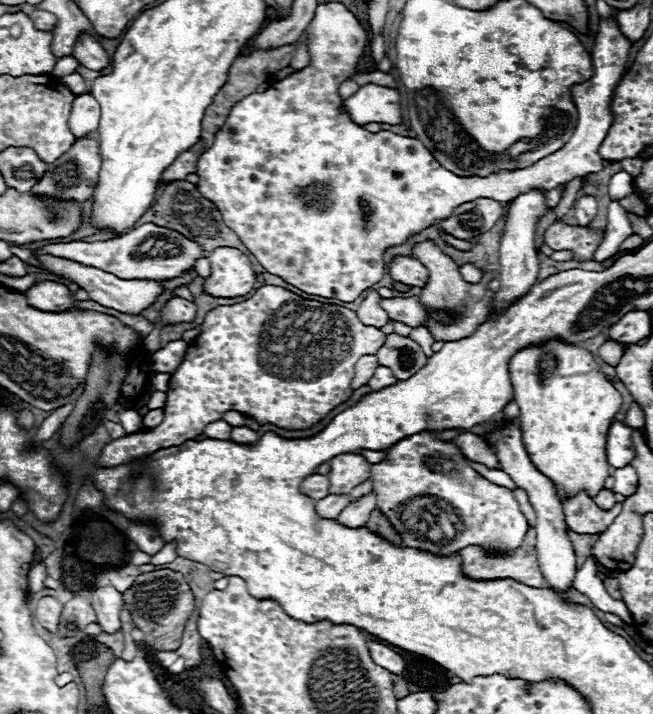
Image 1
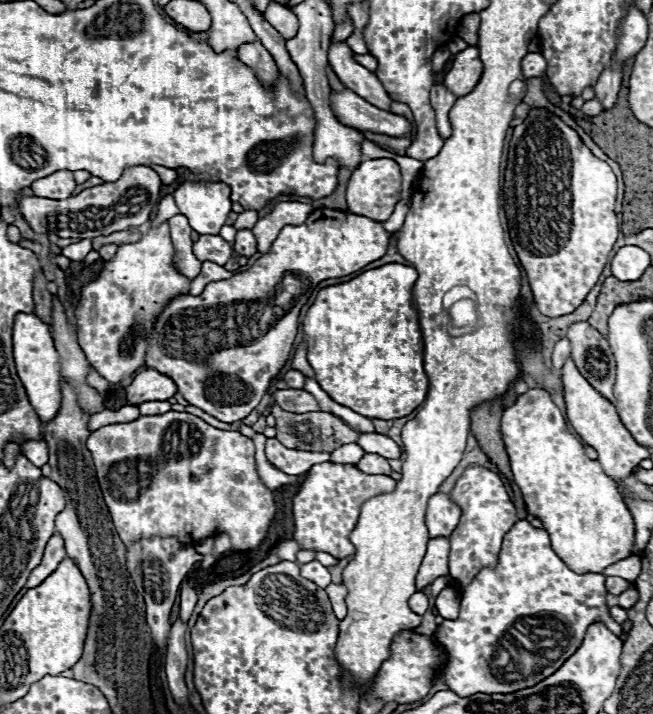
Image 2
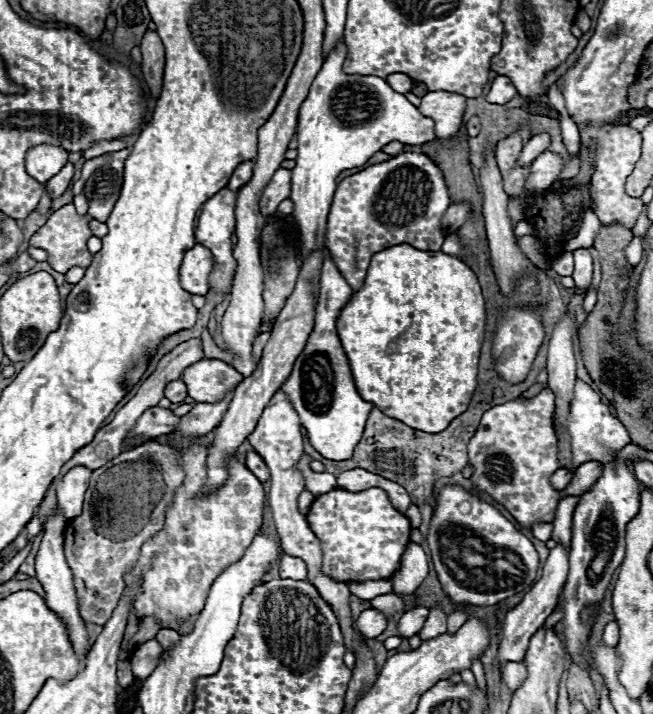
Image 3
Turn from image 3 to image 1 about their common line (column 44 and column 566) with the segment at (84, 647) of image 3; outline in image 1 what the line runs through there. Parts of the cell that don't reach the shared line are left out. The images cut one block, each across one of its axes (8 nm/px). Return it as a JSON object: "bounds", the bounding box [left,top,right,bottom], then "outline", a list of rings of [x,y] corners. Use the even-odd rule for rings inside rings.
{"bounds":[492,422,576,598],"outline":[[[518,422],[504,424],[504,430],[492,434],[494,438],[494,452],[498,456],[500,468],[514,480],[516,486],[522,486],[528,492],[528,500],[536,512],[536,542],[538,542],[538,562],[542,566],[542,574],[546,578],[546,586],[556,590],[560,596],[566,598],[566,590],[572,588],[576,576],[576,554],[574,546],[568,538],[568,524],[562,510],[562,500],[552,480],[548,480],[530,460],[526,446],[522,442],[522,432]]]}

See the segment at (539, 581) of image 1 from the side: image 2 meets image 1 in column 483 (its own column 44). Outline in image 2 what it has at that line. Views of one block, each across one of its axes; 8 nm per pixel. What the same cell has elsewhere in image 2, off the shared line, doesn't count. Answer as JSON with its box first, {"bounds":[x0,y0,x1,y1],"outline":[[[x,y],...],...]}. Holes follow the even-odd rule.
{"bounds":[26,536,66,588],"outline":[[[52,536],[46,544],[46,550],[44,550],[44,556],[42,556],[42,562],[40,566],[36,566],[36,570],[32,570],[28,582],[26,582],[26,588],[32,588],[32,586],[38,586],[44,578],[48,578],[48,574],[52,574],[56,570],[56,566],[66,558],[66,550],[64,550],[64,540],[60,536]]]}

